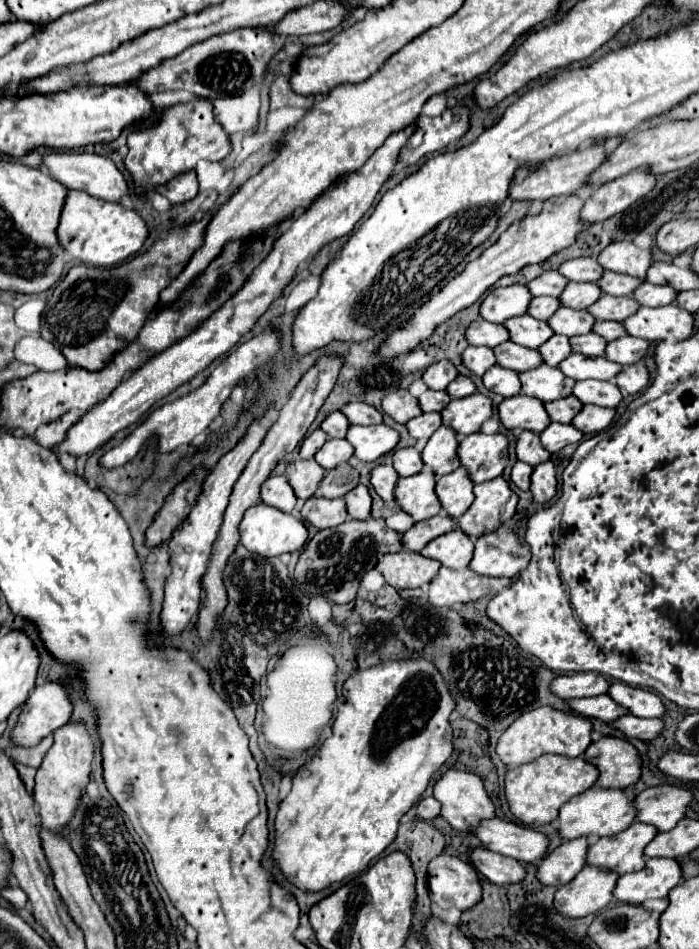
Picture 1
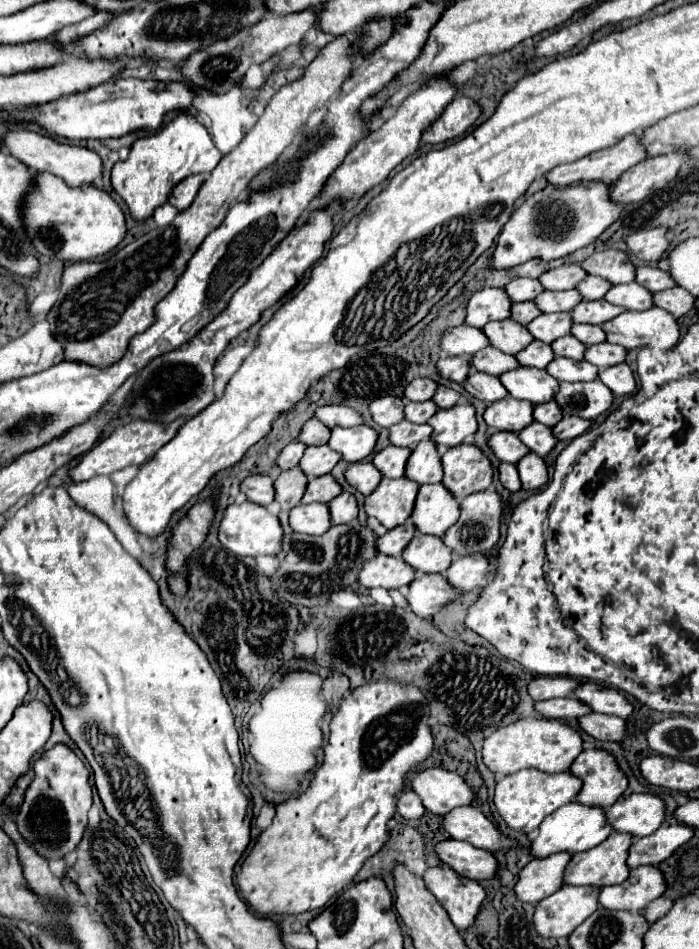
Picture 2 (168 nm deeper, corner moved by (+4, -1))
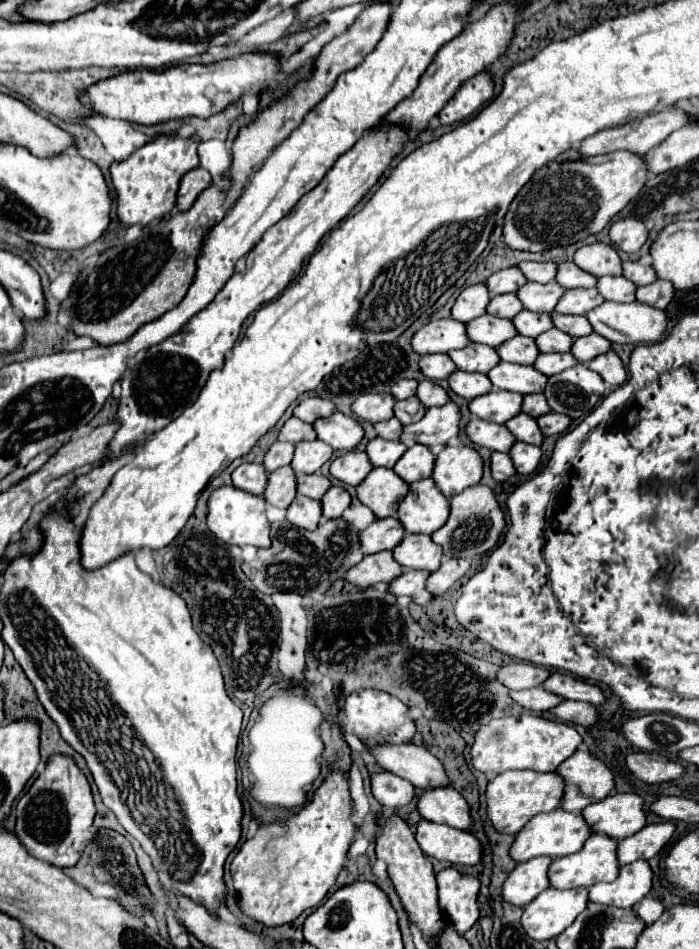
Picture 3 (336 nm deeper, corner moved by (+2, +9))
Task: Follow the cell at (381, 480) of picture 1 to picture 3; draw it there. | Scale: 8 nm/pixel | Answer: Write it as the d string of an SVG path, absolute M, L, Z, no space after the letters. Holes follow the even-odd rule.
M350 450L334 458L330 464L330 474L342 484L350 484L350 486L358 486L368 476L370 470L372 470L372 464L366 452L360 452L360 450Z

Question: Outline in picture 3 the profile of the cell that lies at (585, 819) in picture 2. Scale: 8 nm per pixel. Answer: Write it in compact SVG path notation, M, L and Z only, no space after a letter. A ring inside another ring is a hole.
M560 808L548 814L534 816L514 838L510 846L510 858L514 862L526 862L536 856L550 856L550 858L564 858L568 854L574 854L582 848L582 842L590 836L590 828L586 826L584 818L580 814L570 814Z

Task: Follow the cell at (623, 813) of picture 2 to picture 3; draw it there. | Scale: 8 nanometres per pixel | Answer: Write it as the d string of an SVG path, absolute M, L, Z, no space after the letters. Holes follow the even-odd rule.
M610 794L580 814L594 834L606 834L614 840L624 840L646 826L644 802L638 794Z

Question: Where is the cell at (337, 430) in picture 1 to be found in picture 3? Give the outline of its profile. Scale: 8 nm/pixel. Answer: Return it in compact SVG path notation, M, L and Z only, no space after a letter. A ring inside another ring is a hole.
M296 416L288 418L286 424L280 428L278 432L278 440L280 442L292 442L292 444L298 444L302 440L314 440L316 434L314 434L314 428L312 424L306 424L302 420L298 420Z

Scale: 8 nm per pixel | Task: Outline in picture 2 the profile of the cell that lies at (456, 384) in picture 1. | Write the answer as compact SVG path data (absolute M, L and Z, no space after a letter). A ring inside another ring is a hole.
M438 386L436 394L432 396L432 400L434 400L440 408L450 408L450 406L454 406L454 404L458 402L458 398L460 398L460 394L458 394L456 390L452 390L450 386Z

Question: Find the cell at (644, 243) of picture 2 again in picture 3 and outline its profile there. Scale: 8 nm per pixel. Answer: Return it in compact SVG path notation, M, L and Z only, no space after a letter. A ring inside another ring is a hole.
M634 218L616 220L610 226L610 240L614 242L616 248L624 252L638 252L640 246L646 242L646 236L648 236L648 228Z

